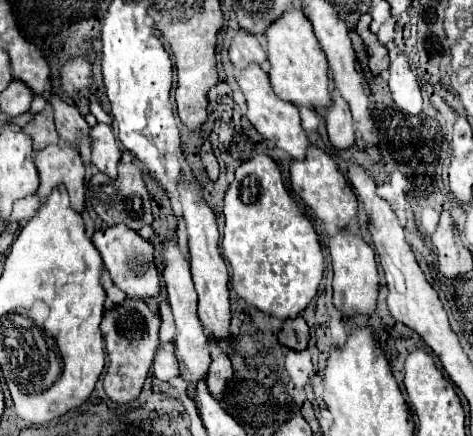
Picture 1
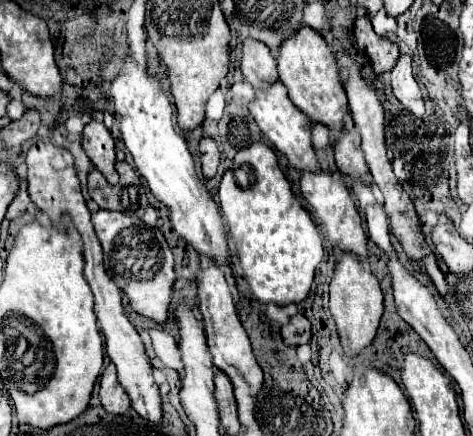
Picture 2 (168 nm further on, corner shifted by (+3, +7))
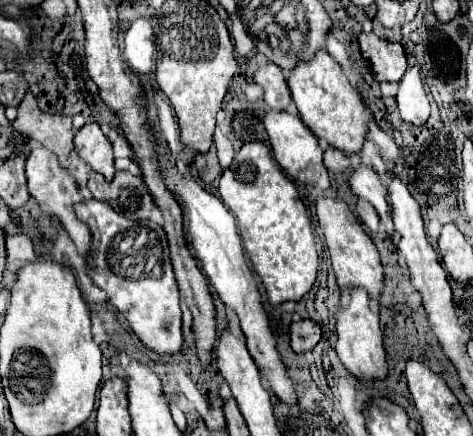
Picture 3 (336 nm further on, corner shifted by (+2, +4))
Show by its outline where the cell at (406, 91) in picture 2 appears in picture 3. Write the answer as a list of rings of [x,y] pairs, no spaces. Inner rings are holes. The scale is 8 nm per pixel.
[[[408,66],[404,78],[400,80],[400,88],[396,94],[400,116],[406,122],[412,122],[416,126],[422,126],[430,116],[430,102],[426,98],[424,82],[420,78],[420,72]]]

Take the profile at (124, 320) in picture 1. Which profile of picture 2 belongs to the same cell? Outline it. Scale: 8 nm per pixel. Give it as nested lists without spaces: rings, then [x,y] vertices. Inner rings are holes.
[[[107,365],[101,381],[99,381],[99,399],[101,405],[107,413],[111,415],[123,415],[129,411],[131,401],[127,397],[127,393],[123,391],[123,387],[117,381],[117,373],[115,373],[115,365]]]

